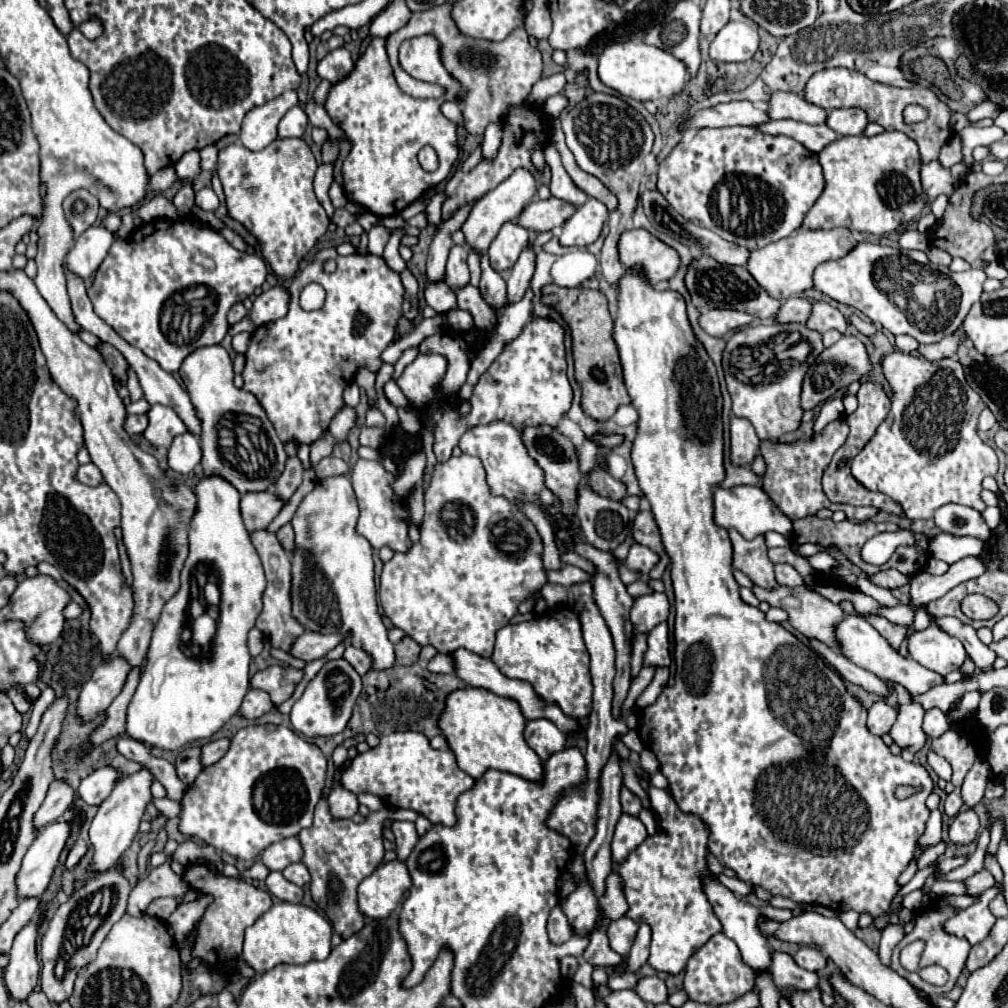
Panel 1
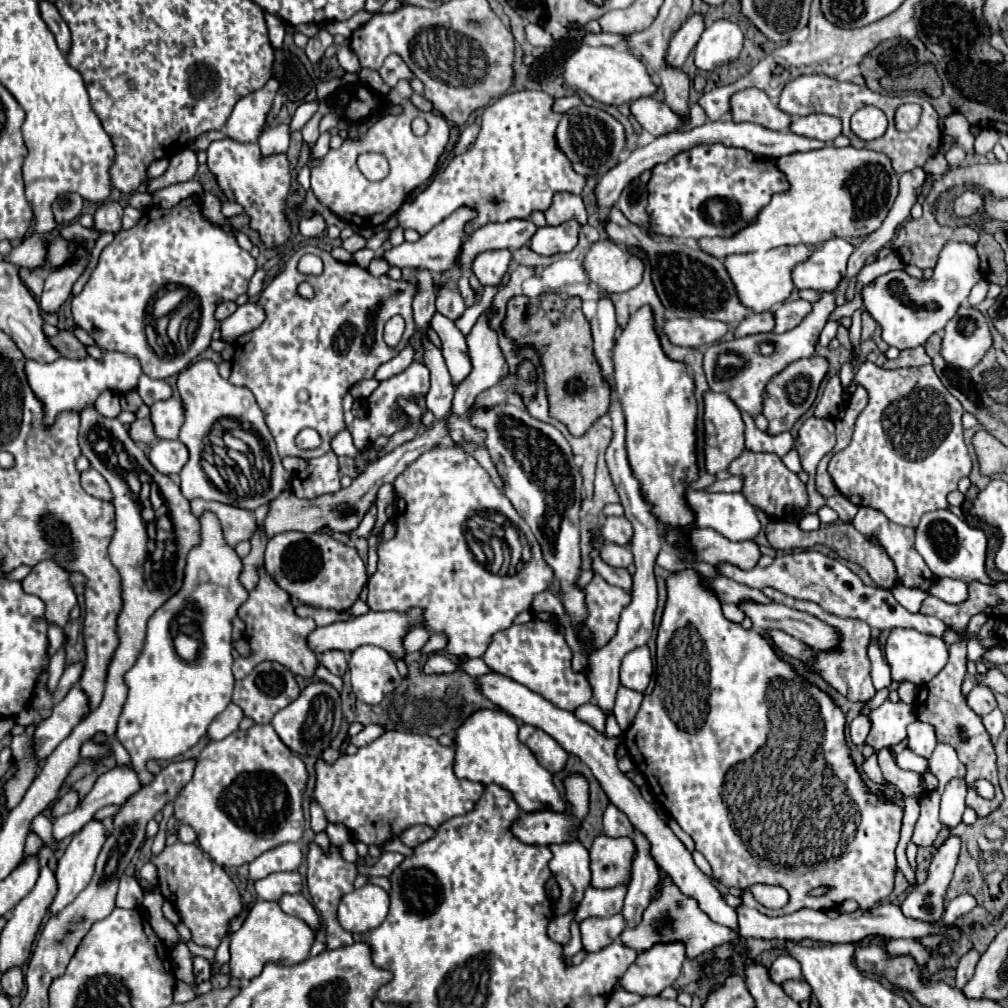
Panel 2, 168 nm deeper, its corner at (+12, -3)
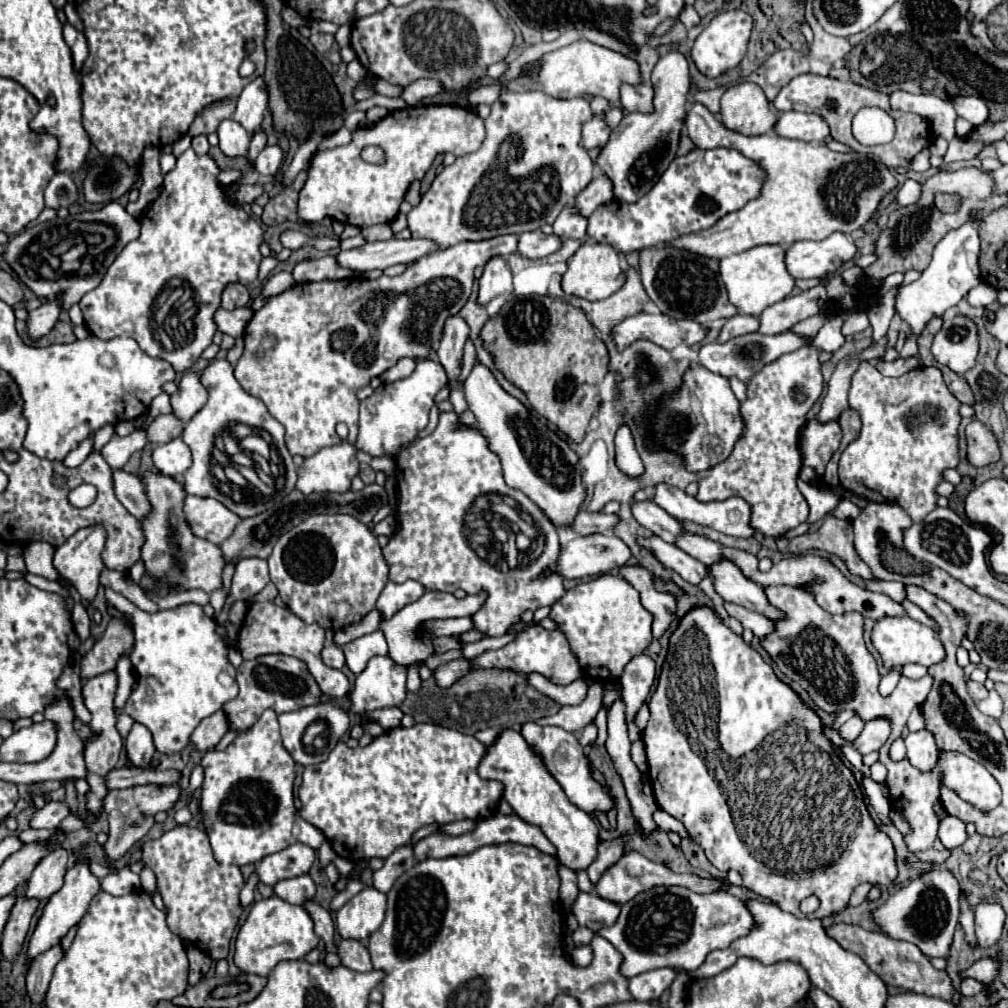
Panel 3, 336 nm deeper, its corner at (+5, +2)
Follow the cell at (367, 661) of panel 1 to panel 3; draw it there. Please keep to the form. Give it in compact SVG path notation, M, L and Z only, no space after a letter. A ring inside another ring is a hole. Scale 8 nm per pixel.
M327 645L321 651L321 657L323 657L323 663L327 663L329 667L335 667L335 669L343 669L343 665L345 665L345 655L339 645Z

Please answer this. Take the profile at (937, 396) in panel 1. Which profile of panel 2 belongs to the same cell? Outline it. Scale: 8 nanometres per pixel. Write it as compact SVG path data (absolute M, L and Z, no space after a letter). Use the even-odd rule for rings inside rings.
M864 362L854 372L854 380L846 388L848 394L852 396L858 386L862 386L868 392L868 406L860 412L856 420L852 442L848 444L848 448L832 456L828 472L838 492L846 496L852 504L876 508L894 524L916 528L926 512L948 508L948 492L956 490L958 480L968 476L972 470L972 460L964 444L964 430L960 422L964 408L944 388L932 364L920 368L884 370L874 362Z

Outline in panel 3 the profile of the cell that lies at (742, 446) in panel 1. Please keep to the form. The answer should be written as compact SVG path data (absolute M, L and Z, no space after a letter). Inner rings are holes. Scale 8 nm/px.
M691 367L683 377L683 389L667 397L663 403L663 413L659 411L651 423L655 433L655 443L669 447L685 457L687 469L701 473L723 463L735 443L745 433L745 419L741 417L741 403L733 395L729 381L721 375L707 371L705 367Z

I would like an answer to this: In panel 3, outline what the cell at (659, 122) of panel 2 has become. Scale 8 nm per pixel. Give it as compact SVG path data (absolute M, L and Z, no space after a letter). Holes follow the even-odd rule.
M639 83L639 85L623 85L621 87L621 103L625 111L639 111L639 113L653 113L653 87Z

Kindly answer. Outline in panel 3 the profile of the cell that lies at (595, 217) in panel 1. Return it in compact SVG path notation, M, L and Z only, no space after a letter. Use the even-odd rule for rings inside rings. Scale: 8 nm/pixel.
M541 229L521 233L519 235L519 253L527 259L541 259L555 253L563 245L563 239L553 235L545 235Z

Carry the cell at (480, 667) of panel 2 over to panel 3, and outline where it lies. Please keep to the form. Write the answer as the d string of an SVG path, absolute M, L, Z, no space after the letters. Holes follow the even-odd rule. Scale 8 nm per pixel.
M527 673L525 675L527 683L537 689L539 693L543 693L545 697L553 699L557 705L579 705L585 699L585 691L583 691L583 679L575 679L569 685L555 685L549 679L545 679L539 673Z

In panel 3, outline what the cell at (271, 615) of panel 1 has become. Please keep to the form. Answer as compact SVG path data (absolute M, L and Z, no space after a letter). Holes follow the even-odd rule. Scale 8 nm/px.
M269 583L261 593L253 595L249 601L249 609L239 633L239 641L237 647L243 655L243 659L255 659L267 653L283 653L283 655L291 655L301 659L309 673L315 677L317 685L321 687L321 691L325 695L329 695L331 699L337 697L345 697L349 693L349 681L343 675L343 671L327 667L321 661L321 649L325 645L325 629L319 623L311 623L307 625L303 619L299 619L295 613L287 613L283 607L273 605L273 599L277 597L277 587L273 583Z

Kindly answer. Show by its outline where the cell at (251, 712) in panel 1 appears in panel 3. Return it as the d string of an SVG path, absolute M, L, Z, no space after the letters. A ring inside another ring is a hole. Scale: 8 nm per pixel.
M219 709L215 715L203 719L203 723L199 723L199 727L195 729L195 735L191 735L191 743L195 749L205 753L205 751L213 749L227 731L229 731L229 717L223 709Z

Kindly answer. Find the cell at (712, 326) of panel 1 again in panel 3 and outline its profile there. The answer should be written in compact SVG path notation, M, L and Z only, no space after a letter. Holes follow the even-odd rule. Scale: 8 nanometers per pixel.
M639 313L627 317L619 327L615 327L615 343L617 347L627 347L635 339L651 339L653 343L675 349L679 345L695 345L701 343L707 335L707 327L699 325L693 319L673 319L669 315L649 315Z

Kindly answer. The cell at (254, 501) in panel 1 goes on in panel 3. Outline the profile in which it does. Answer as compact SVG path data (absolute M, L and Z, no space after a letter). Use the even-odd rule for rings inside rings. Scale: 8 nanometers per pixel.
M187 495L185 511L195 535L217 545L231 537L235 527L241 523L241 517L237 513L211 497Z

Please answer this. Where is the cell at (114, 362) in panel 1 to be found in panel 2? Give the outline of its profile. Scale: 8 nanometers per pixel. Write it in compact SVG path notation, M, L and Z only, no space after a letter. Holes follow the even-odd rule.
M62 330L56 336L50 336L48 340L66 358L84 358L84 356L88 356L86 354L86 346L80 344L76 340L76 336L72 332L68 332L68 330Z

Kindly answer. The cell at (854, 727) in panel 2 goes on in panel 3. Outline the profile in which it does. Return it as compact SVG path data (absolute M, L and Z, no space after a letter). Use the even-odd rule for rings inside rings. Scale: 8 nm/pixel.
M855 715L855 717L851 717L847 723L841 725L839 733L841 733L843 739L847 739L847 741L855 741L855 739L859 737L859 733L863 731L863 727L865 727L865 721L863 721L861 717Z

